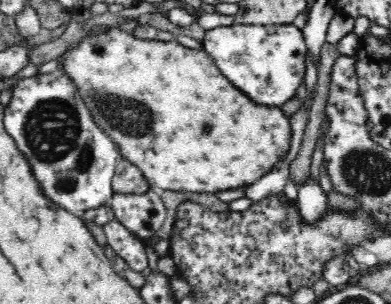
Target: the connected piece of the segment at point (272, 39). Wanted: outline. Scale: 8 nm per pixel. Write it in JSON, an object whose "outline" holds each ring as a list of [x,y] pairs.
{"outline":[[[237,24],[206,30],[203,49],[225,78],[251,102],[263,107],[284,108],[295,95],[305,71],[306,33],[291,24]]]}

